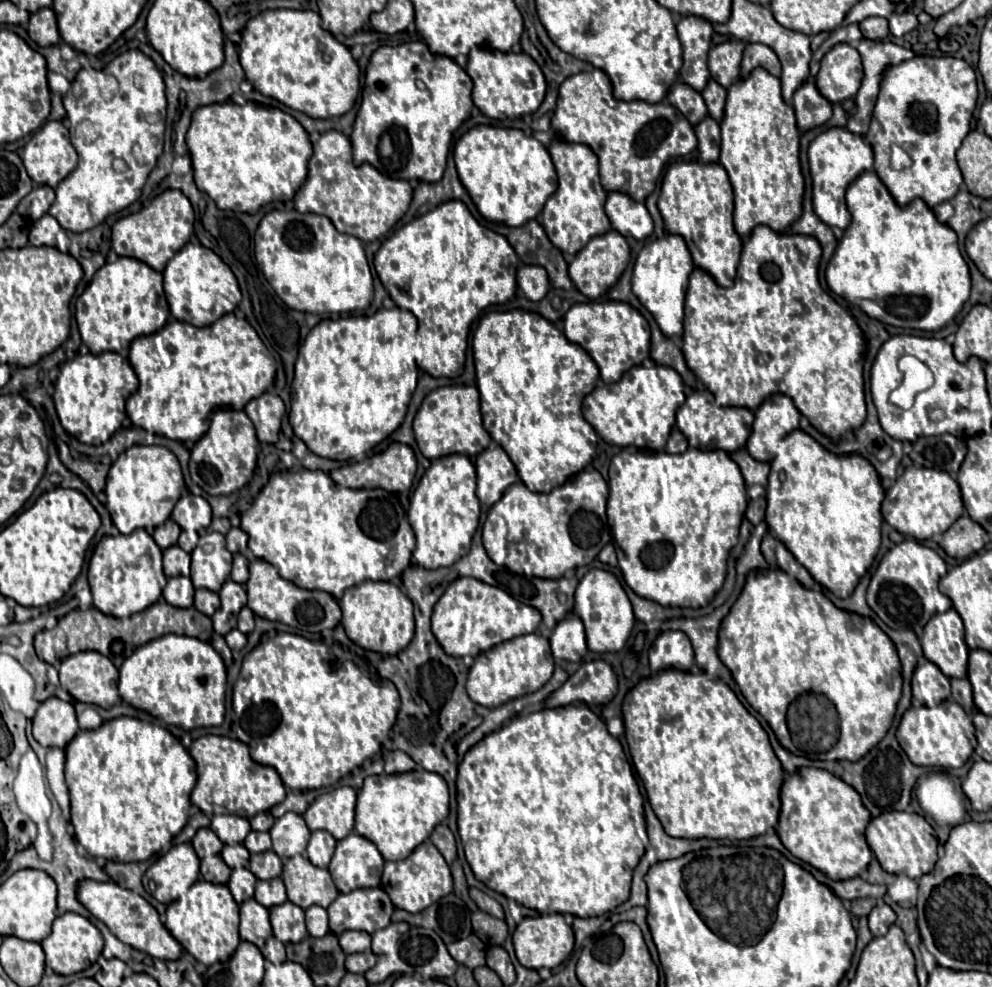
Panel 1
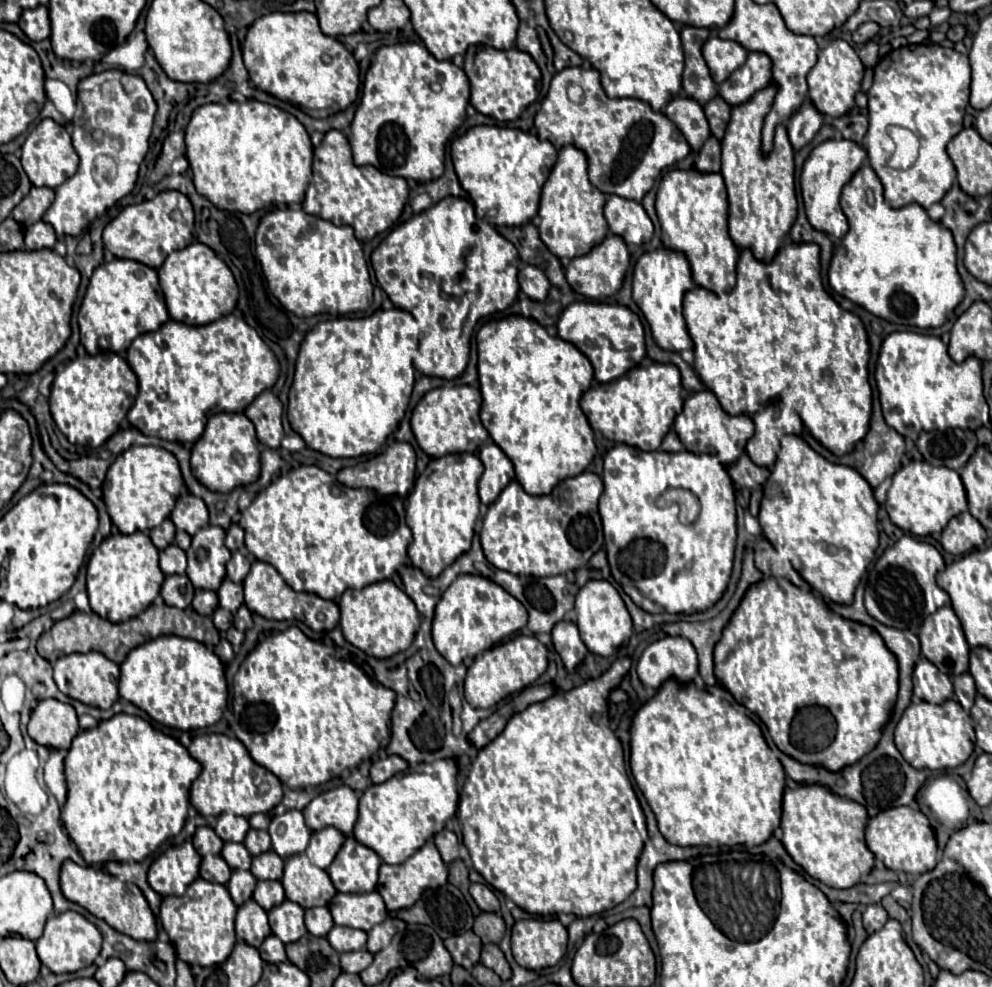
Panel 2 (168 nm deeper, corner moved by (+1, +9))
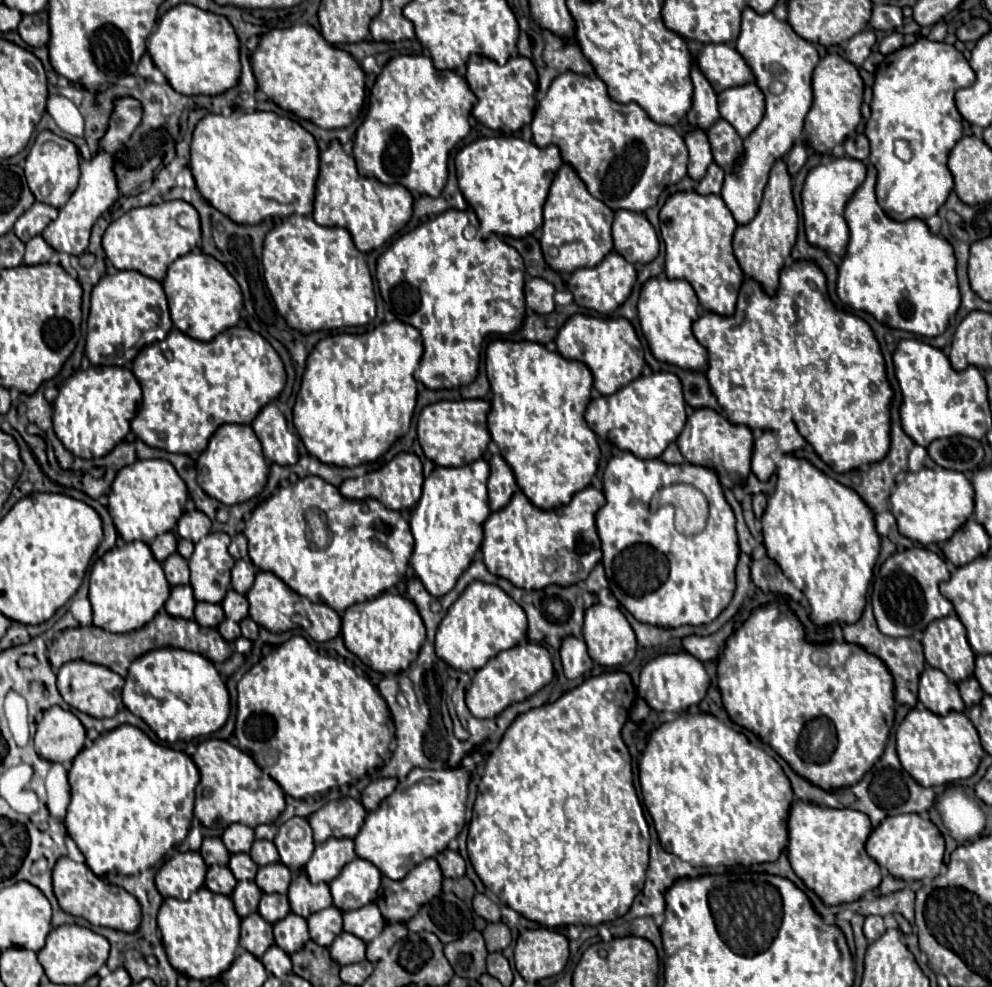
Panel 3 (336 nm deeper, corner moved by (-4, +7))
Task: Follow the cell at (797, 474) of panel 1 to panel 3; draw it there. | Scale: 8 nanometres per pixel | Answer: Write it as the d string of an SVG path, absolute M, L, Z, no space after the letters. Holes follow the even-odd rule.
M784 454L782 460L778 462L778 484L774 494L768 498L768 506L764 510L762 516L762 532L764 532L764 546L766 552L772 560L776 560L782 568L782 572L794 580L794 584L806 594L808 602L810 602L810 618L818 624L818 626L830 626L830 624L852 624L862 616L864 604L866 604L866 592L868 592L868 584L872 578L872 568L876 564L878 552L880 552L880 536L876 532L876 524L874 524L874 516L872 512L868 512L868 506L864 504L864 500L860 500L860 496L856 496L856 492L852 492L852 488L844 488L844 484L836 482L834 478L826 476L822 470L818 470L814 464L810 464L806 458L798 458L794 454Z

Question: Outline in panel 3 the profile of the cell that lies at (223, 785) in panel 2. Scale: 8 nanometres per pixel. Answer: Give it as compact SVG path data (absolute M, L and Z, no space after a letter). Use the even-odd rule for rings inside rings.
M204 740L192 758L200 770L194 814L204 826L226 828L228 824L242 822L250 828L256 828L258 824L274 822L284 810L284 790L280 784L264 774L252 756L244 754L226 740Z

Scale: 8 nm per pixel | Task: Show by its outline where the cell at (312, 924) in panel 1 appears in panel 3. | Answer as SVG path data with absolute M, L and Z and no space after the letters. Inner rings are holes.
M324 908L308 918L310 938L320 946L330 946L332 940L342 932L342 912L338 908Z

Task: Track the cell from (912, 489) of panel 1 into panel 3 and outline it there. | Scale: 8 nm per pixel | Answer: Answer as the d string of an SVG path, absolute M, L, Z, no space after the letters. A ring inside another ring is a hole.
M922 468L908 472L906 478L896 484L890 496L890 512L898 522L902 536L920 544L948 540L974 512L974 490L962 472L946 468Z

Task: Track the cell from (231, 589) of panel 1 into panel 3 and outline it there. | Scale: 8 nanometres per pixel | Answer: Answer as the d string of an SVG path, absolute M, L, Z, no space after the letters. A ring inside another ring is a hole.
M228 590L224 600L222 600L222 608L226 618L232 618L234 622L240 622L244 616L248 616L248 600L244 594L238 594L236 590Z

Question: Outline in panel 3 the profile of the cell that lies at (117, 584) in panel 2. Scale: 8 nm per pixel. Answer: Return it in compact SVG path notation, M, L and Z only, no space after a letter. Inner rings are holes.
M126 542L108 550L90 572L90 604L94 624L106 632L130 632L154 618L170 596L170 584L162 564L152 556L144 542Z

